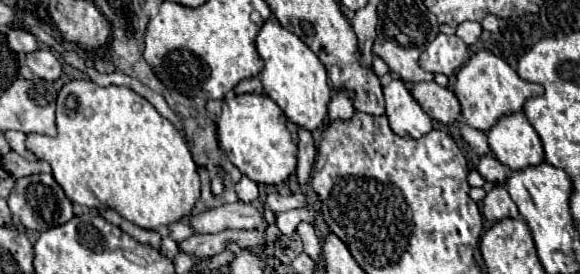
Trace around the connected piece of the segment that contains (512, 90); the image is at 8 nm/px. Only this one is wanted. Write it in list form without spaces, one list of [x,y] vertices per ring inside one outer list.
[[[480,51],[472,55],[470,61],[458,71],[454,93],[462,105],[462,117],[466,119],[466,123],[478,131],[488,133],[502,117],[522,111],[530,97],[542,95],[544,87],[522,81],[518,73],[504,59],[488,51]]]

